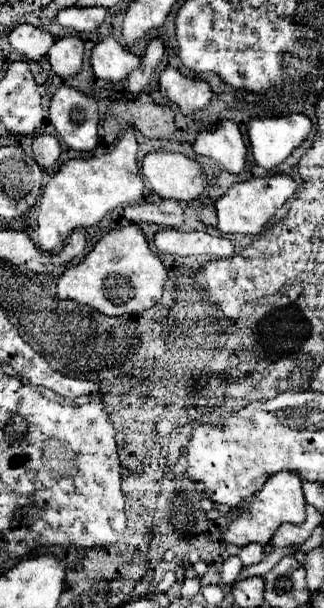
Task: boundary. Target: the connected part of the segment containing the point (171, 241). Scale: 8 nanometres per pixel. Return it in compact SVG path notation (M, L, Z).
M160 230L154 236L154 244L160 254L178 256L212 256L230 258L234 256L234 246L228 236L212 236L208 232L182 232L182 230Z

